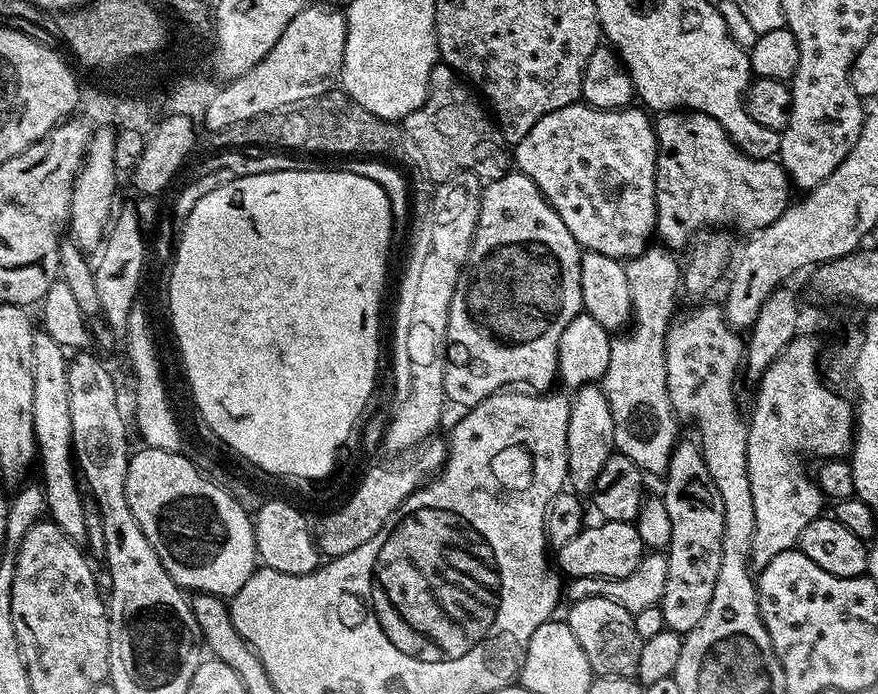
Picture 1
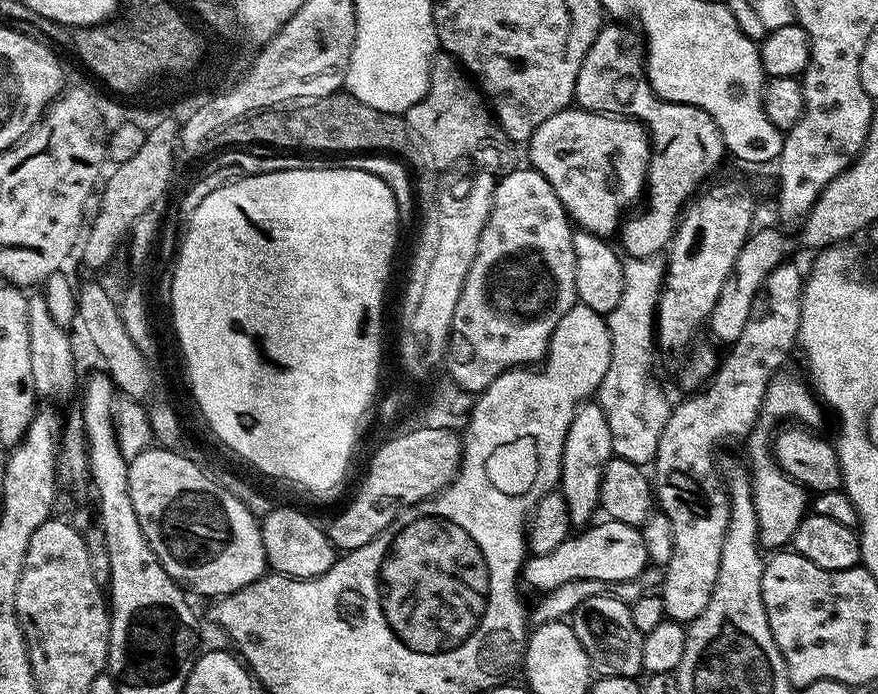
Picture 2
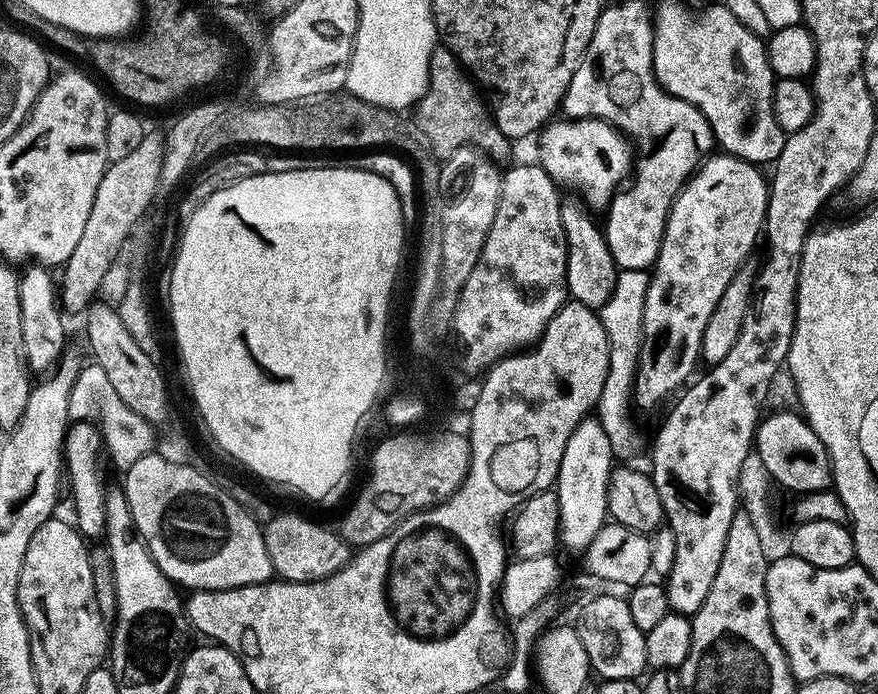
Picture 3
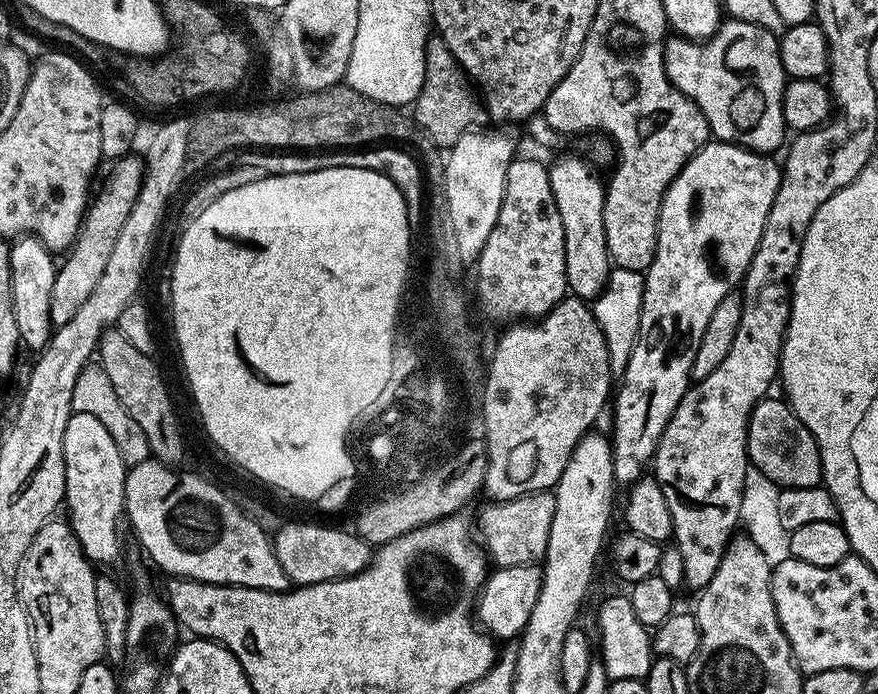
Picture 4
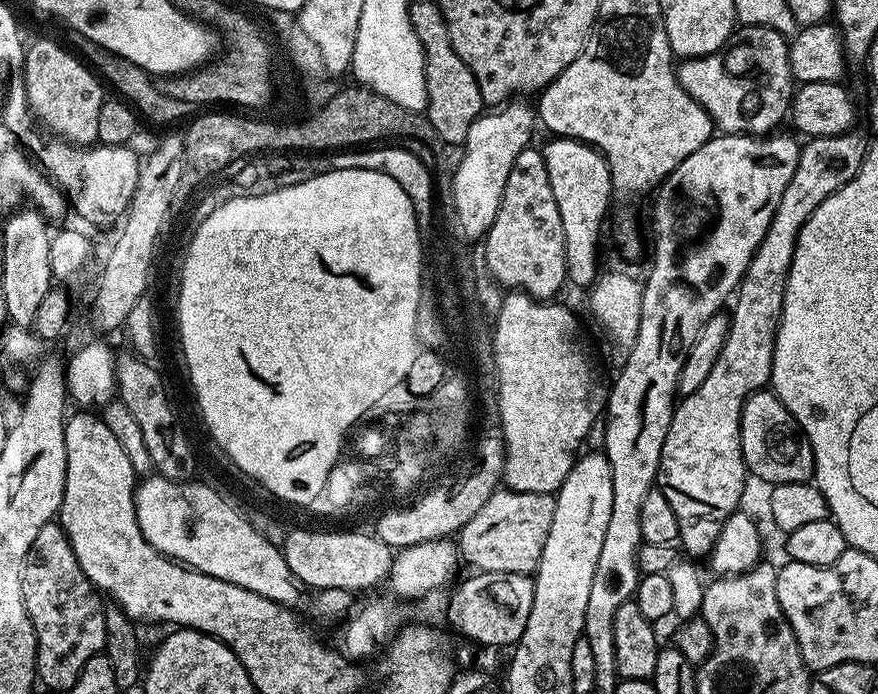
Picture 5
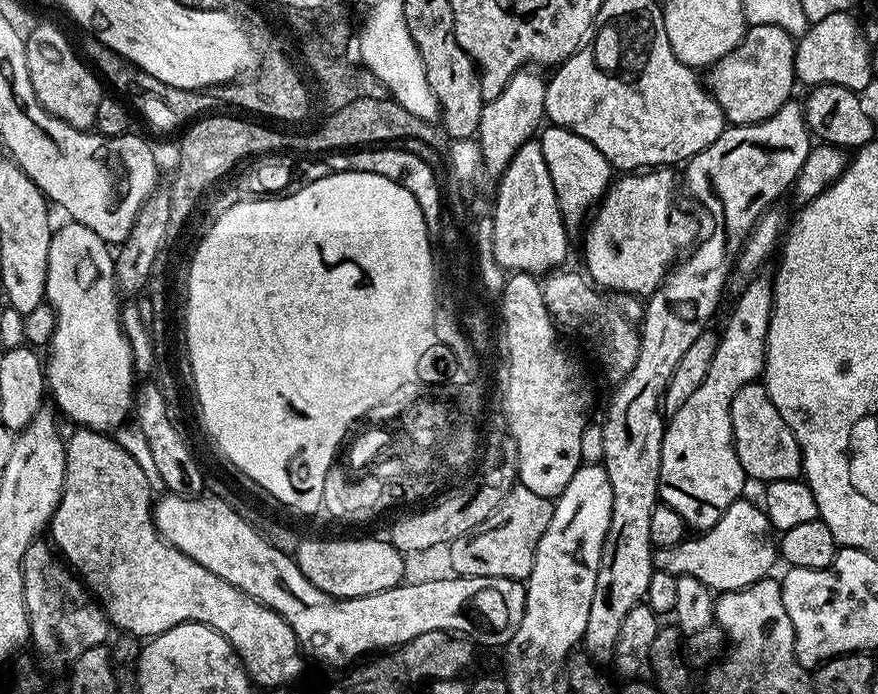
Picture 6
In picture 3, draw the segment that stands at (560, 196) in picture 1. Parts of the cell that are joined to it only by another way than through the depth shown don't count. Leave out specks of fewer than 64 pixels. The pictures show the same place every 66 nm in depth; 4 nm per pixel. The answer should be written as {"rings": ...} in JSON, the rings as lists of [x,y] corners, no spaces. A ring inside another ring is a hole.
{"rings":[[[556,118],[539,133],[538,163],[561,189],[573,188],[589,209],[607,209],[634,172],[634,145],[620,129],[605,120]]]}

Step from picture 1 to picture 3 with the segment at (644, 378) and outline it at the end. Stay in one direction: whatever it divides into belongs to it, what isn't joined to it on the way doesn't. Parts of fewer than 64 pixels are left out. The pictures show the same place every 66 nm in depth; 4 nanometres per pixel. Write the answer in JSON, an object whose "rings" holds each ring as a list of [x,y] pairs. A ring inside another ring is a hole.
{"rings":[[[620,270],[616,273],[614,290],[610,298],[598,309],[602,326],[608,339],[608,369],[606,386],[594,412],[600,421],[606,438],[610,438],[613,457],[620,462],[632,462],[640,452],[644,440],[640,437],[640,428],[632,417],[634,413],[634,393],[636,391],[636,371],[640,357],[640,343],[644,337],[644,307],[648,290],[649,273],[645,270]]]}

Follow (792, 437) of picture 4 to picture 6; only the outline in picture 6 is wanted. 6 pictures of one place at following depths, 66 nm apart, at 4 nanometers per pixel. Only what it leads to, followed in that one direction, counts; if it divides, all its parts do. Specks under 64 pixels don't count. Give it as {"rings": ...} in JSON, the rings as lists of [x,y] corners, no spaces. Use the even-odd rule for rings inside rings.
{"rings":[[[763,383],[747,384],[738,390],[732,403],[732,433],[738,462],[742,462],[745,477],[753,476],[765,482],[770,480],[794,480],[803,473],[804,463],[794,438],[794,430],[786,426],[786,418],[778,414],[778,406],[770,402],[770,394]]]}

